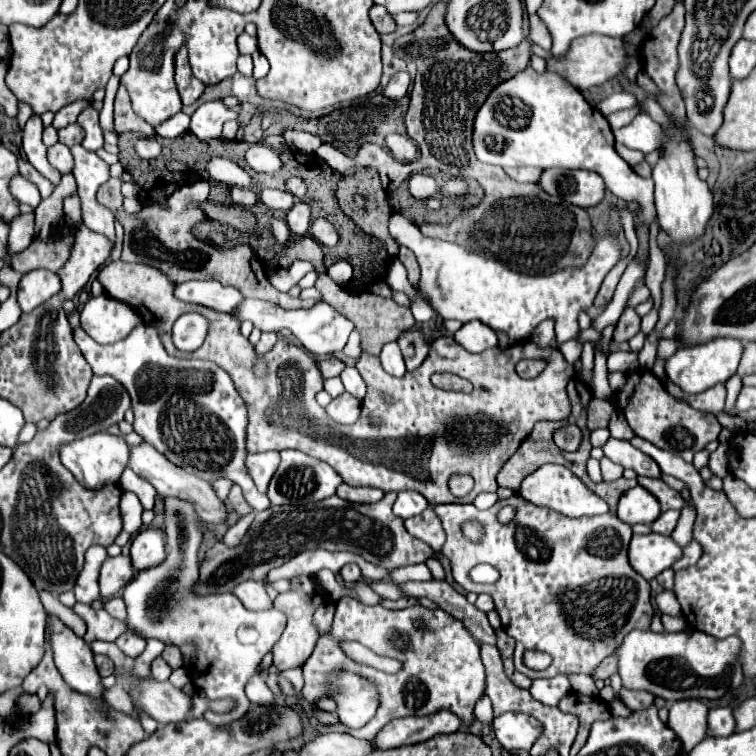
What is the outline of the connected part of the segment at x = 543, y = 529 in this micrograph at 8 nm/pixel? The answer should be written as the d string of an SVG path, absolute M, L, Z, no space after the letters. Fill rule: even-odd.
M512 495L508 499L500 499L488 511L480 511L474 505L448 503L436 505L436 515L442 519L442 527L446 531L446 543L442 547L442 555L452 563L452 575L458 585L466 591L488 593L496 601L496 611L502 619L502 629L516 639L514 649L514 665L520 673L530 679L538 677L554 677L554 675L574 675L574 673L592 673L592 669L612 655L612 651L622 643L622 639L632 629L648 629L650 619L654 615L650 603L650 583L638 575L628 561L628 545L632 537L632 525L622 523L616 515L598 515L598 517L580 517L570 519L556 511L546 511L542 507L532 507L526 499ZM506 505L516 509L516 515L510 523L498 521L498 511ZM478 521L484 529L480 541L470 541L462 533L462 525ZM478 563L490 563L500 571L500 579L494 585L476 585L468 579L468 571ZM524 649L538 649L552 655L552 665L544 671L528 669L522 661Z

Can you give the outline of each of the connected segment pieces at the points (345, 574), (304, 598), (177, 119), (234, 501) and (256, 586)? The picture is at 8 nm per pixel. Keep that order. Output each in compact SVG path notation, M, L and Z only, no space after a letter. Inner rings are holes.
M356 563L344 565L344 567L340 569L340 575L342 575L344 581L360 581L360 579L362 579L362 571L360 571L360 567L358 567Z
M300 575L300 577L290 579L290 589L286 593L280 593L274 599L274 607L284 611L284 615L288 617L288 625L286 625L282 637L278 639L276 647L272 649L276 669L284 671L290 667L300 667L310 657L310 653L314 651L314 645L318 641L318 629L316 629L312 617L314 617L316 609L322 607L324 603L326 603L326 593L320 589L316 577L312 577L312 575Z
M180 111L172 119L164 121L160 127L156 127L156 133L160 137L178 137L178 135L182 135L182 133L188 131L188 123L190 123L190 117Z
M232 485L232 489L230 489L230 493L228 493L228 501L230 501L230 505L232 505L232 509L242 517L242 515L246 515L246 513L250 513L252 509L250 509L250 505L244 501L244 497L242 497L242 491L240 491L240 487L236 487L236 485Z
M248 579L248 581L242 581L234 587L234 595L244 603L244 607L248 609L268 609L272 607L272 601L270 597L266 595L266 589L260 581L254 581L254 579Z

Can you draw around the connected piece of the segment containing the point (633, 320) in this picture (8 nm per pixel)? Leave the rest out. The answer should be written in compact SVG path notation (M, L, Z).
M624 309L620 321L616 323L616 329L614 329L614 341L624 343L624 341L632 339L638 331L640 331L640 315L634 309Z

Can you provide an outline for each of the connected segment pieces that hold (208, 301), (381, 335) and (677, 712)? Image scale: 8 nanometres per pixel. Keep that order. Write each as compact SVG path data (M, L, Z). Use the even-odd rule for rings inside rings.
M186 281L178 283L174 295L182 301L192 301L214 311L232 313L244 301L244 295L234 287L224 287L218 281Z
M322 273L318 277L316 287L322 291L324 301L328 301L332 307L336 307L336 311L340 311L342 315L346 315L348 319L352 319L352 323L356 325L356 329L362 335L362 349L368 351L370 355L378 355L382 351L382 347L390 341L396 341L400 331L406 331L408 327L414 325L414 317L410 313L410 309L400 307L398 303L394 303L392 299L392 291L385 282L378 282L372 286L373 293L360 293L360 295L352 295L342 291L342 287L338 287L332 279L328 279L326 273ZM378 294L378 295L374 295Z
M684 699L670 705L668 727L680 737L684 755L688 755L696 743L706 737L708 731L708 707L700 699Z

